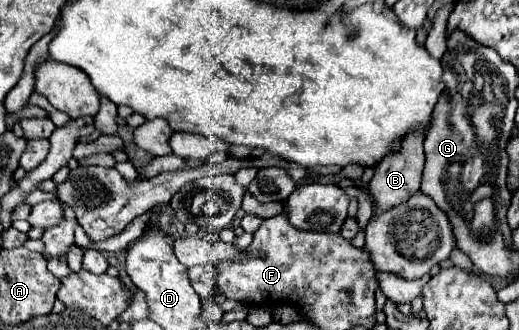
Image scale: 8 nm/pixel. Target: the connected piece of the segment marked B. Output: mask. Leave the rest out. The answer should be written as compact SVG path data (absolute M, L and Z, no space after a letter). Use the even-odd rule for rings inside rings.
M409 133L403 141L403 147L399 153L395 155L387 155L375 169L373 179L369 181L367 189L369 195L373 199L373 217L405 203L411 195L415 195L419 191L421 185L421 173L423 173L423 163L425 163L425 155L423 155L423 133Z

